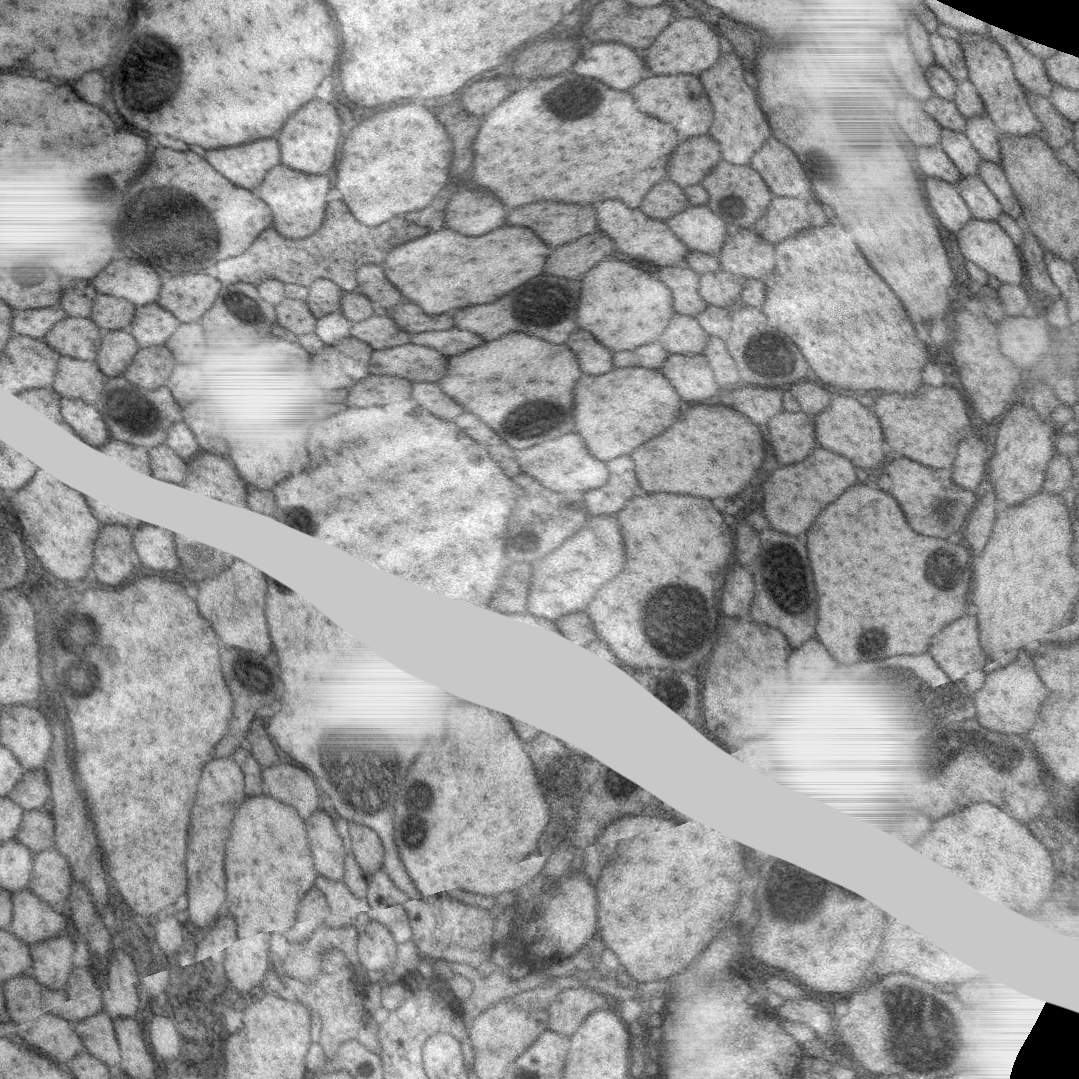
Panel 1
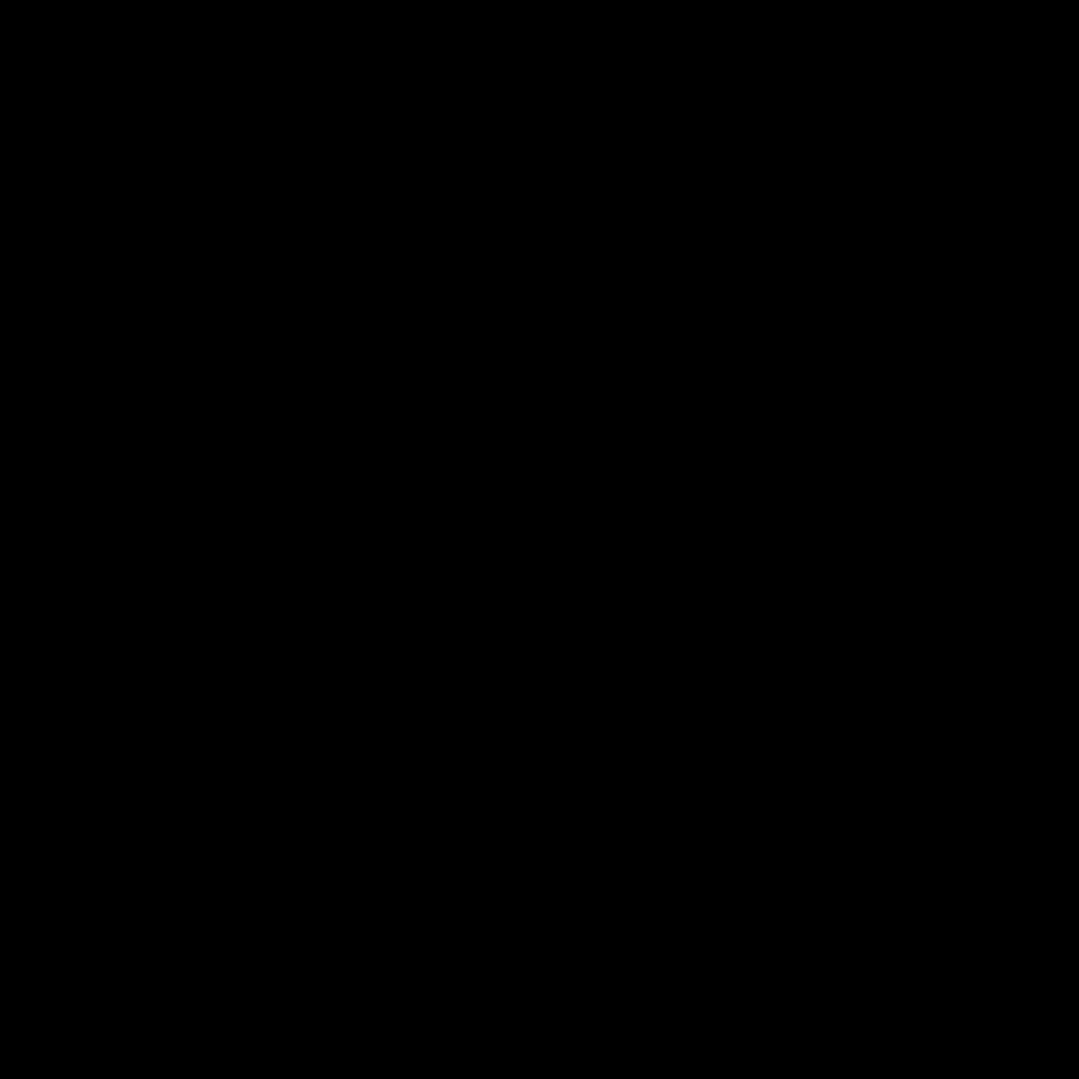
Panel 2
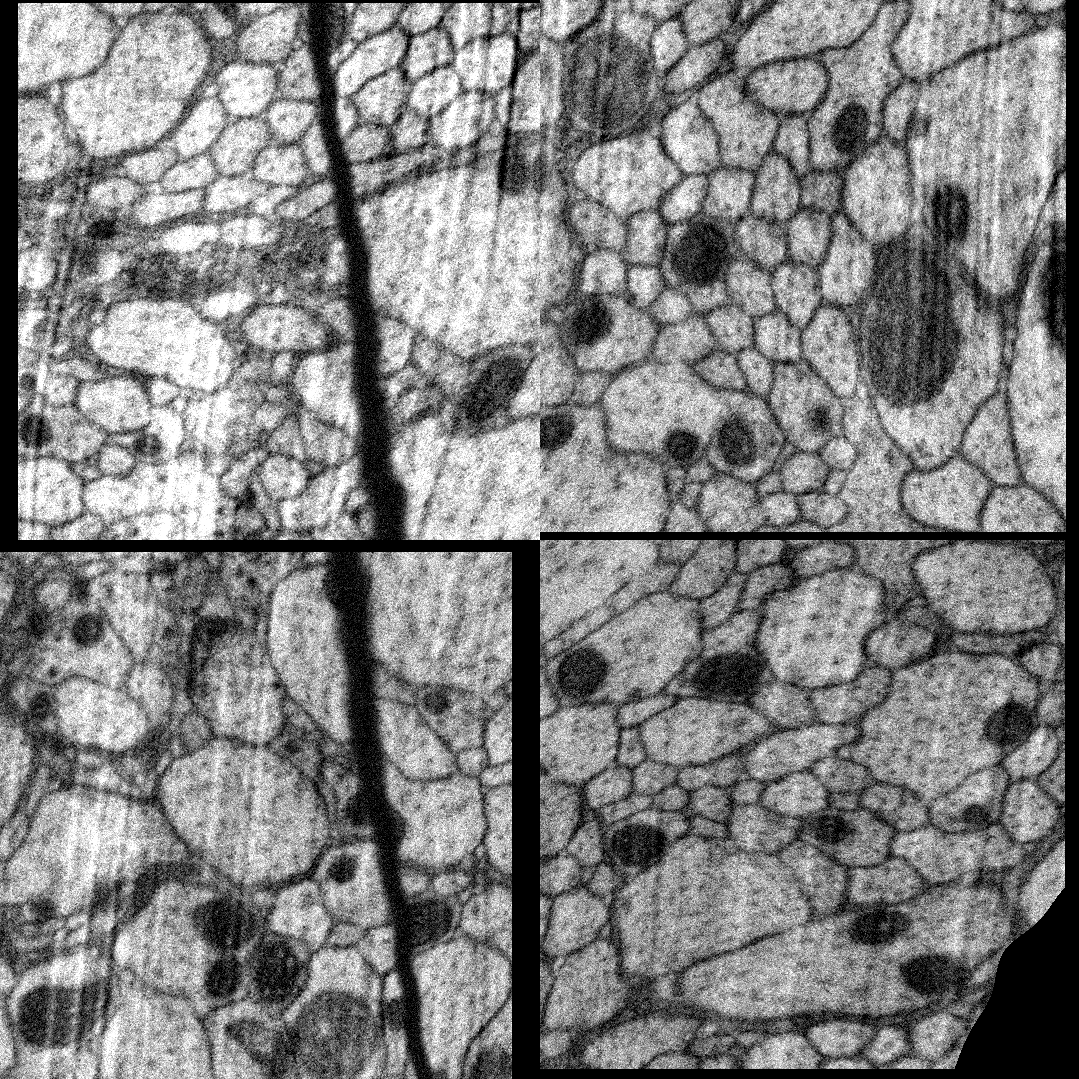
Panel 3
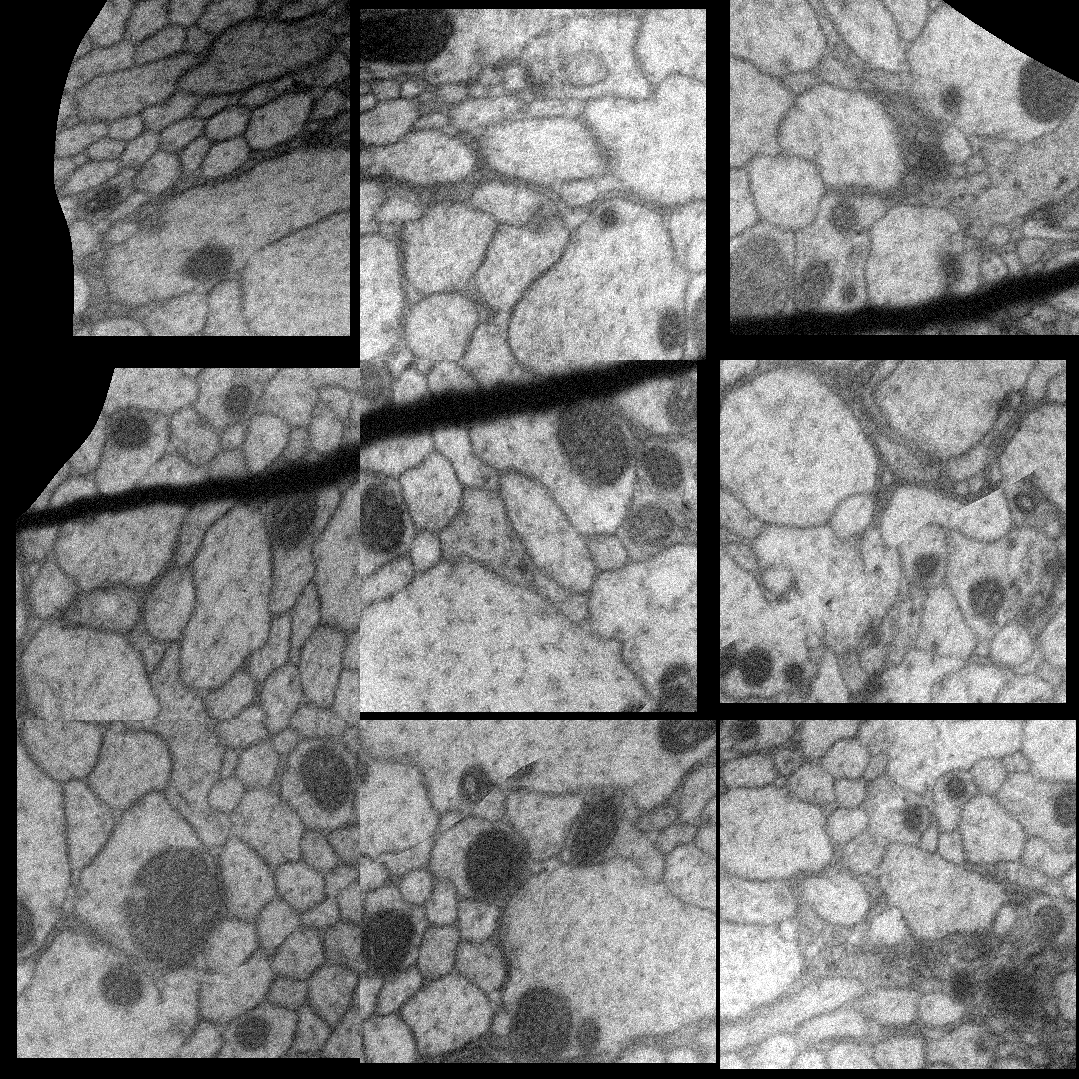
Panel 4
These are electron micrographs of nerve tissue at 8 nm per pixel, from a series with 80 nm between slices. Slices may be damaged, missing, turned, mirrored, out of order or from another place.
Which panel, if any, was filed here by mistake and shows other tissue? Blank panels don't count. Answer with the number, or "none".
none

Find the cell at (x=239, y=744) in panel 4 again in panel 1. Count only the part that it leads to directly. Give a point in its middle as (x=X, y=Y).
(x=324, y=297)

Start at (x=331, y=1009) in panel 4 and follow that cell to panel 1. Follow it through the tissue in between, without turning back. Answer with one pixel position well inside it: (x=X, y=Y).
(x=76, y=337)

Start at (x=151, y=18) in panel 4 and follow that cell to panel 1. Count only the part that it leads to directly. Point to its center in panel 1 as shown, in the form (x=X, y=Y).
(x=1076, y=105)

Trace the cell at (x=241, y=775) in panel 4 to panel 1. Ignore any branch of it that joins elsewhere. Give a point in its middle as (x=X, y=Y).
(x=293, y=315)

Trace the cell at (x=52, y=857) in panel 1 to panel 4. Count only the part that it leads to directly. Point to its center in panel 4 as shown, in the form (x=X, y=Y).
(x=767, y=1062)

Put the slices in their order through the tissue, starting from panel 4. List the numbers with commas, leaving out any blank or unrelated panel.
4, 3, 1

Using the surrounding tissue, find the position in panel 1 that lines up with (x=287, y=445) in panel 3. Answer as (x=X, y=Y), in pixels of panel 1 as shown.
(x=347, y=942)

